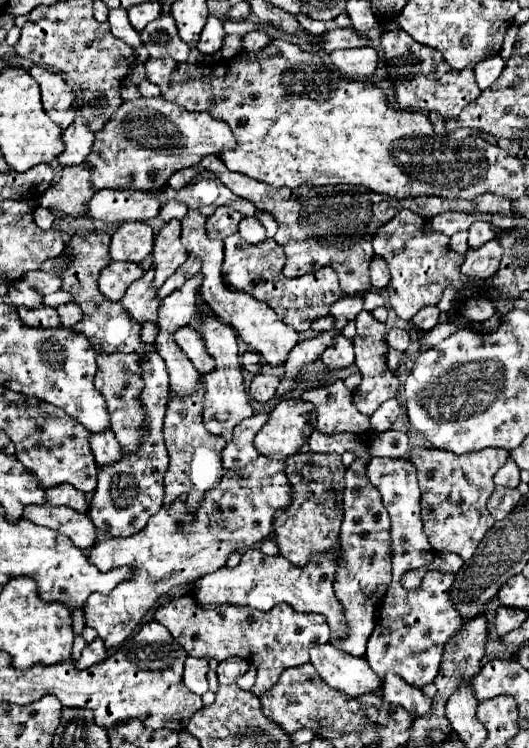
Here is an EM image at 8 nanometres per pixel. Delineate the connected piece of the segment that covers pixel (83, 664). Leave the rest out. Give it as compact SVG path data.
M97 638L97 640L93 640L93 642L89 642L85 648L83 648L83 652L81 652L81 656L73 662L77 668L89 668L91 664L97 664L99 660L105 660L107 658L107 648L103 646L103 642Z

